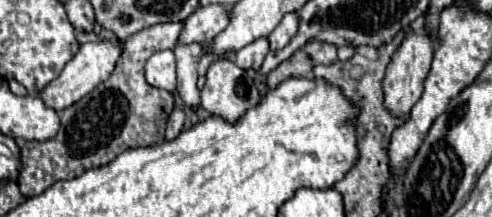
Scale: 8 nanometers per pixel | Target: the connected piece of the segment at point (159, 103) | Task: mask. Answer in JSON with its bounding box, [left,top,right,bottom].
[17,21,183,197]

